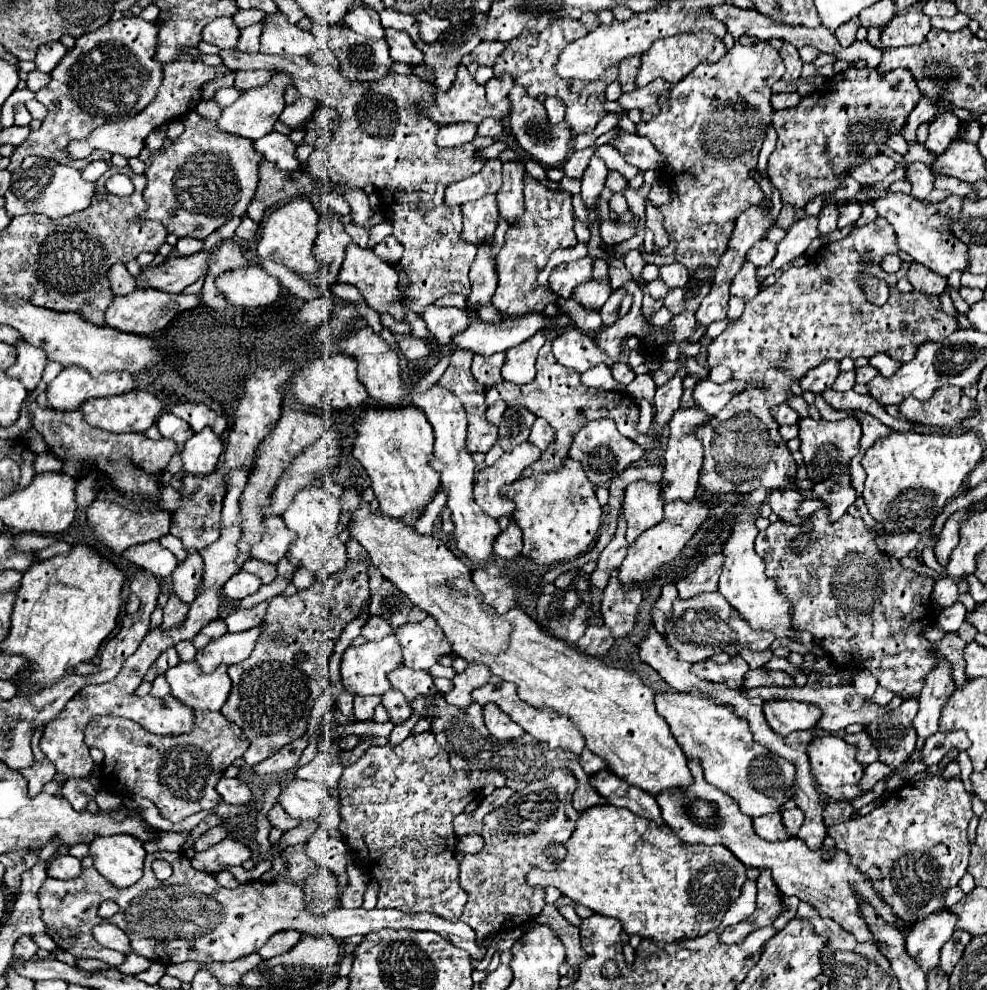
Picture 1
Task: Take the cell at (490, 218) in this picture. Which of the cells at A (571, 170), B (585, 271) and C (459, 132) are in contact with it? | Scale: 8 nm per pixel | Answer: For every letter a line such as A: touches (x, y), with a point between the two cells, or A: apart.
A: apart
B: apart
C: apart

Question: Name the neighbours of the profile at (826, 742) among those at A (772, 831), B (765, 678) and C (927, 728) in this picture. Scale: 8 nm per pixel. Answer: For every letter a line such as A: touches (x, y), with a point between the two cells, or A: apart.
A: apart
B: apart
C: apart

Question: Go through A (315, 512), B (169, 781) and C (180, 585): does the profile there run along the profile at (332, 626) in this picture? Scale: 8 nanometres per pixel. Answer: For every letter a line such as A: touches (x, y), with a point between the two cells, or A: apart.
A: touches (340, 570)
B: touches (240, 729)
C: apart

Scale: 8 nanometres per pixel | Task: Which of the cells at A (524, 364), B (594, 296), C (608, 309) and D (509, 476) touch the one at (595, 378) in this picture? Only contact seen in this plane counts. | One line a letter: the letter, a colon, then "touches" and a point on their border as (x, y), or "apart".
A: apart
B: apart
C: apart
D: apart

